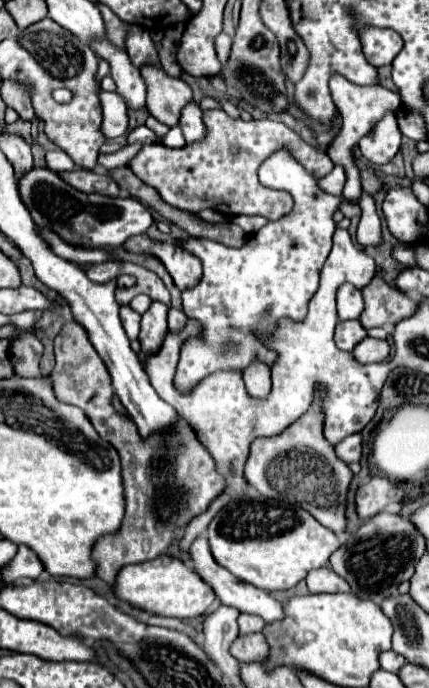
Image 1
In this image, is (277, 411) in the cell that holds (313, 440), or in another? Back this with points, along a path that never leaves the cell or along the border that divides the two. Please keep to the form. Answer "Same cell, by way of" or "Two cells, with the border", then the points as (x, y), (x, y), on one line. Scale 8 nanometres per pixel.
Two cells, with the border (265, 437), (271, 439), (273, 436), (278, 436), (281, 432), (285, 431), (285, 428), (294, 424), (302, 415), (306, 415), (313, 405)

